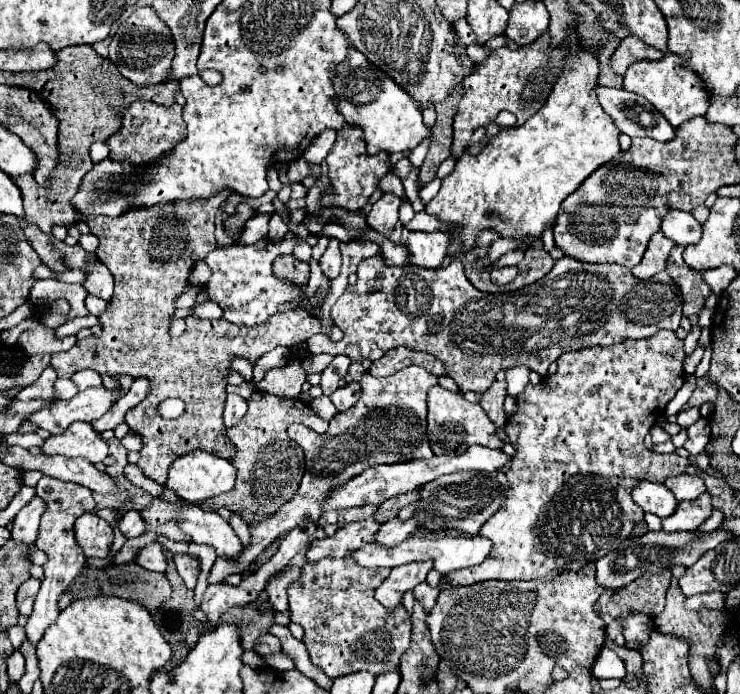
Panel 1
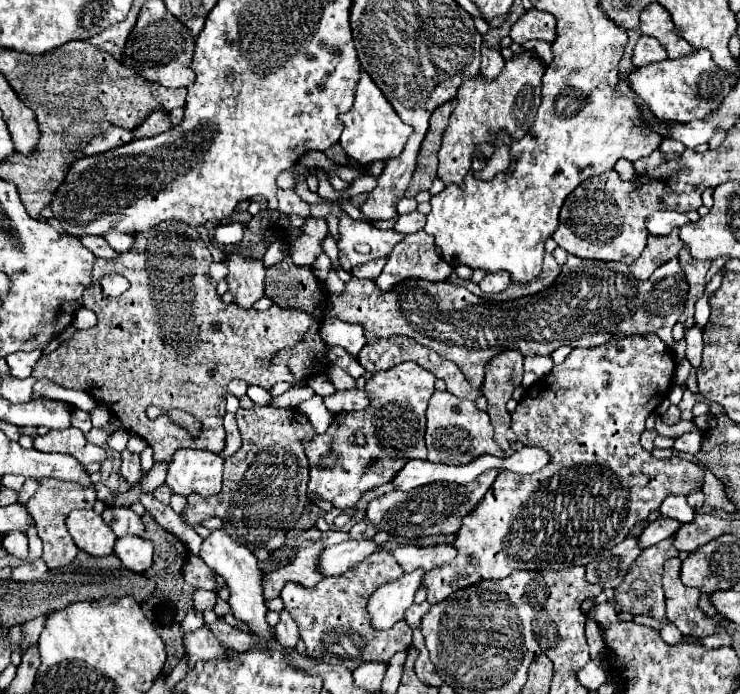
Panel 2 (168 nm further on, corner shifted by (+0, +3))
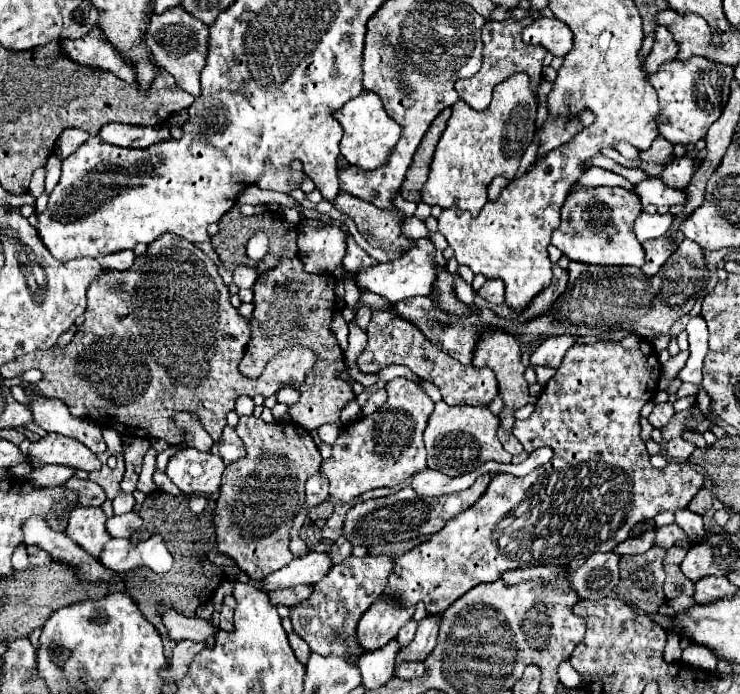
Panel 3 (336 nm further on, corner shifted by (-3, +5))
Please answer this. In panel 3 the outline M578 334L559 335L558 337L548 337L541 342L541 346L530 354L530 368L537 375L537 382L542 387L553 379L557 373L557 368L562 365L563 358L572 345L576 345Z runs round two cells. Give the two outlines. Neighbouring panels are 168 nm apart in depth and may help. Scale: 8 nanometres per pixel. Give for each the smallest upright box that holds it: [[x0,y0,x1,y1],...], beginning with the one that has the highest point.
[[529,334,579,368],[529,364,557,387]]

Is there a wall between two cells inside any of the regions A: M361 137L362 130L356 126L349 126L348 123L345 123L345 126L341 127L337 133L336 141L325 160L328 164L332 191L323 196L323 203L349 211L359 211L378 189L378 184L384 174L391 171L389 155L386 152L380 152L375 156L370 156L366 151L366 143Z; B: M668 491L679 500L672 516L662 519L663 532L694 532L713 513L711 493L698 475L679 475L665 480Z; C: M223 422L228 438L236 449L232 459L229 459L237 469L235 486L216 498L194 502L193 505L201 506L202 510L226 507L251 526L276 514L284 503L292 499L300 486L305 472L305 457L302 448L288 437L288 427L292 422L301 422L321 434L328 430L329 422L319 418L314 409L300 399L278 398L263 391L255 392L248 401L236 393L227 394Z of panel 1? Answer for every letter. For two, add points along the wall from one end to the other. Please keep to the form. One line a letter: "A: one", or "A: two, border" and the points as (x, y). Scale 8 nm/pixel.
A: one
B: two, border (706, 491), (694, 499), (679, 502)
C: two, border (247, 401), (245, 413), (235, 425), (227, 429)

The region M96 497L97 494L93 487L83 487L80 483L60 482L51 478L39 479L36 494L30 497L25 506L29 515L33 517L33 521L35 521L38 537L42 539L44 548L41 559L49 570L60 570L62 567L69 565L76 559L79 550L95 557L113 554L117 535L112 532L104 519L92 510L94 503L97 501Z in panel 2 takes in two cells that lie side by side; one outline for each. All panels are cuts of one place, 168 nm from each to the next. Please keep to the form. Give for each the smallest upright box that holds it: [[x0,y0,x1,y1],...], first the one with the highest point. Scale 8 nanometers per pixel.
[[26,479,97,570],[66,510,117,557]]

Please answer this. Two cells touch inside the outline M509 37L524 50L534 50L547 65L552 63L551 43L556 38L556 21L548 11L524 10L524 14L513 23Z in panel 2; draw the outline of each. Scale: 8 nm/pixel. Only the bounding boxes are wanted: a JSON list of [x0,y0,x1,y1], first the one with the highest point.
[[509,9,556,45],[520,39,554,65]]

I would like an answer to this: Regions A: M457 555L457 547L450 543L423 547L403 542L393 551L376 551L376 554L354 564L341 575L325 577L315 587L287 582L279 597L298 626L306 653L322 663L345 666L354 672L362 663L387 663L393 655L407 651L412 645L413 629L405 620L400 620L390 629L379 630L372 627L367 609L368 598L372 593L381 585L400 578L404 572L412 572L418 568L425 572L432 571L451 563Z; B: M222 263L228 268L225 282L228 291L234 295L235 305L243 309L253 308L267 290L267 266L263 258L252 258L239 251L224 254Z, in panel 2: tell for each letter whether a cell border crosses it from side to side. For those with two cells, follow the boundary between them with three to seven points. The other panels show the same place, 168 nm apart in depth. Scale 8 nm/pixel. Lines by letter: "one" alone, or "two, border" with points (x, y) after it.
A: two, border (389, 551), (392, 558), (404, 571)
B: one

